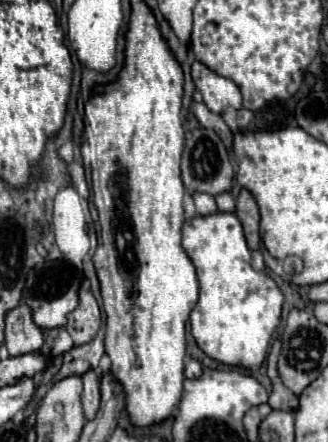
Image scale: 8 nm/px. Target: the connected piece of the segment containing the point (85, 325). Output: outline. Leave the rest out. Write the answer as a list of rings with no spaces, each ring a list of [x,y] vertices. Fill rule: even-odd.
[[[84,285],[78,291],[78,307],[68,315],[68,333],[72,335],[76,345],[88,343],[96,331],[100,329],[100,307],[94,299],[94,295],[90,293],[90,289],[86,289]]]

